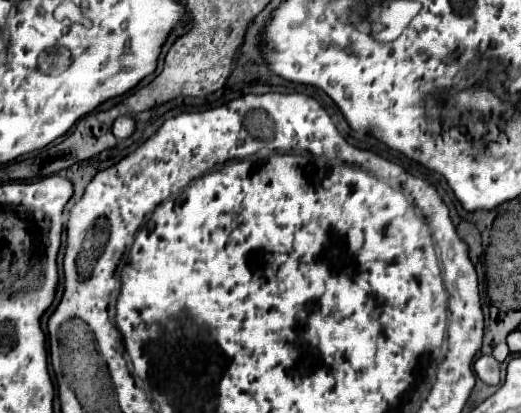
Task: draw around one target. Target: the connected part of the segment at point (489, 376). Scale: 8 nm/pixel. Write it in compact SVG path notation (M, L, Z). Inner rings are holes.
M481 355L475 363L473 369L477 377L487 383L487 385L499 385L499 363L495 361L493 355Z

